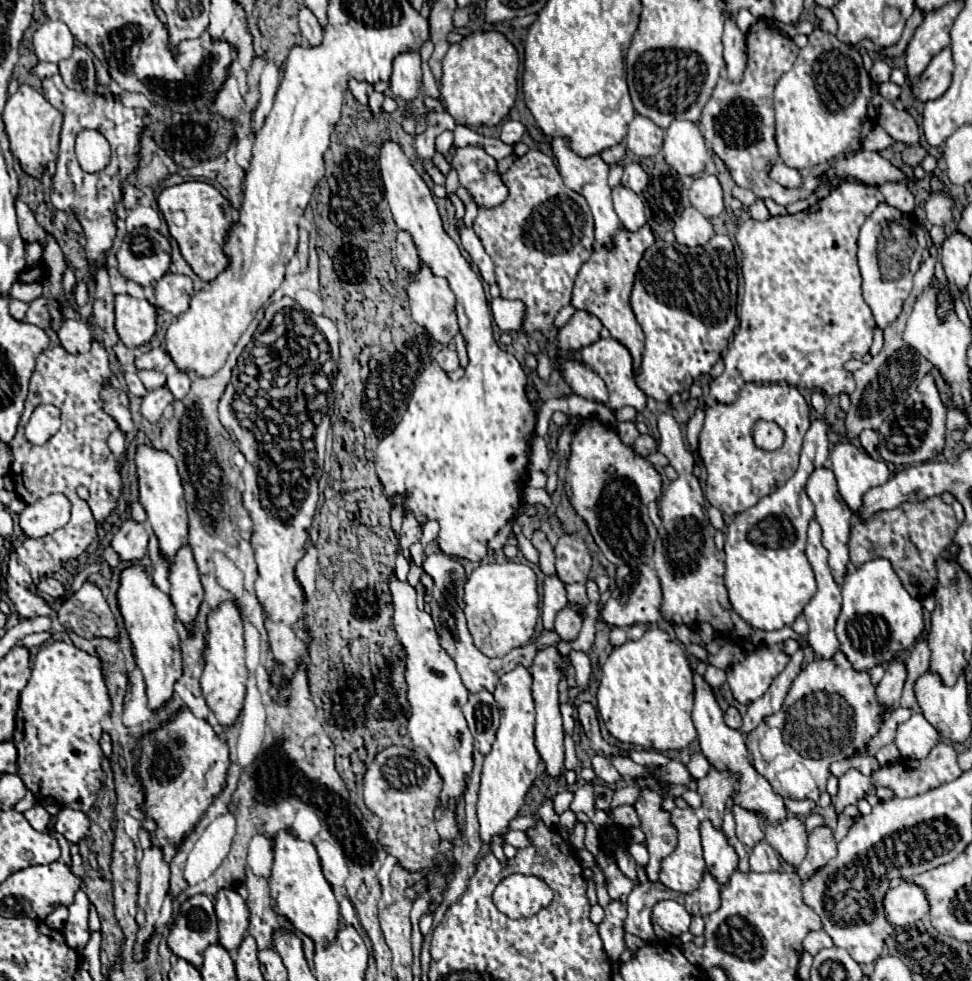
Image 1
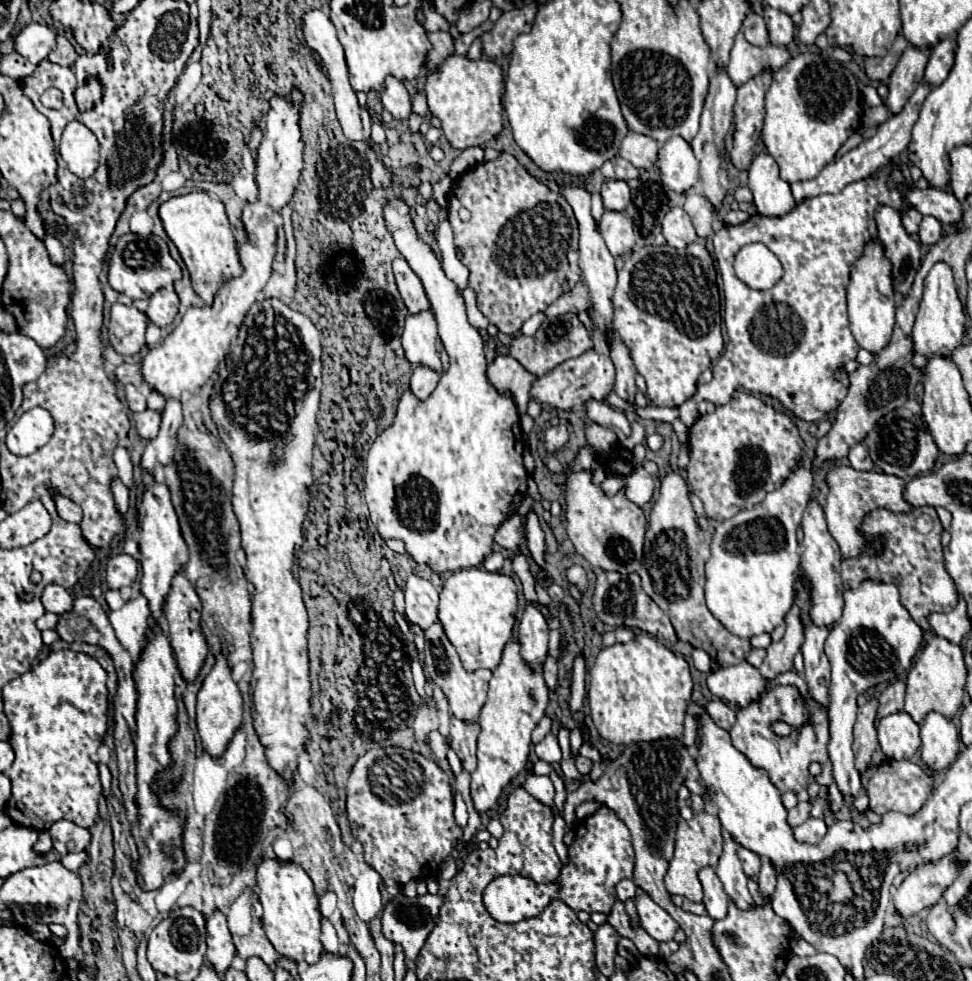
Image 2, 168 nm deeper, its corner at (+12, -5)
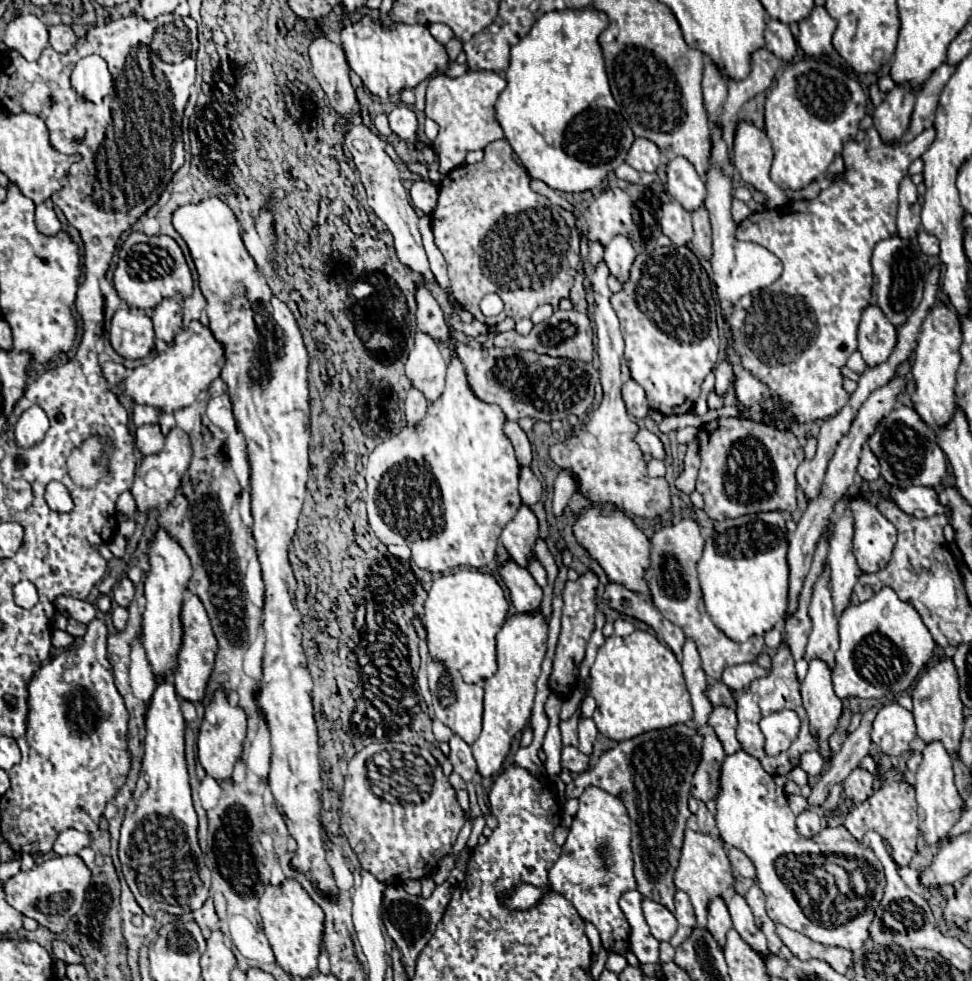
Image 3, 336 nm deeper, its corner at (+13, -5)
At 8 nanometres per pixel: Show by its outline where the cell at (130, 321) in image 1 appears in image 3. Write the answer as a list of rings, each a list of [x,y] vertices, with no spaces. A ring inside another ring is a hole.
[[[118,308],[112,316],[110,344],[126,360],[146,358],[154,348],[152,320],[144,310]]]

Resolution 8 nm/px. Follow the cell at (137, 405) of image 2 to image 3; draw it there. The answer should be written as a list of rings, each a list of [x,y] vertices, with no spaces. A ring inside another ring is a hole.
[[[134,404],[134,416],[132,416],[136,426],[142,424],[150,424],[150,422],[158,422],[158,410],[146,404]]]

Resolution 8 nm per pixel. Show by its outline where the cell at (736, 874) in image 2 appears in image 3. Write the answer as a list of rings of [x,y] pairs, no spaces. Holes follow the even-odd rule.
[[[732,888],[730,894],[728,894],[728,898],[726,898],[726,904],[728,904],[728,910],[730,910],[730,916],[732,916],[732,922],[734,922],[736,932],[738,932],[746,942],[750,942],[750,946],[754,946],[754,950],[758,950],[760,954],[770,954],[766,936],[764,936],[762,930],[756,926],[754,914],[752,914],[746,898],[740,896],[740,894]]]

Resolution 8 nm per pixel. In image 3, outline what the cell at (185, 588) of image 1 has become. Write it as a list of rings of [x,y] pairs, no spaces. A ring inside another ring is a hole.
[[[192,594],[190,600],[184,600],[180,620],[182,620],[184,636],[182,636],[182,646],[178,650],[178,660],[176,660],[176,670],[174,670],[174,686],[176,686],[176,692],[178,692],[180,698],[196,702],[196,700],[204,698],[206,682],[210,678],[210,670],[212,670],[214,654],[216,654],[218,646],[216,646],[214,632],[210,628],[208,614],[206,614],[206,610],[204,610],[198,596]]]

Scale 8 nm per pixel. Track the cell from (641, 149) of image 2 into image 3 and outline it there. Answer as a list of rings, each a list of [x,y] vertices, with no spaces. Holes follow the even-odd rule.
[[[636,138],[626,156],[626,164],[636,168],[638,172],[656,172],[660,162],[662,162],[662,152],[648,138]]]

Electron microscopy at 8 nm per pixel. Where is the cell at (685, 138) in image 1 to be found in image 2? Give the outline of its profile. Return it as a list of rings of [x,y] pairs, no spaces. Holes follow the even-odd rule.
[[[669,138],[659,150],[661,180],[675,192],[689,192],[699,180],[699,162],[691,146],[679,138]]]

